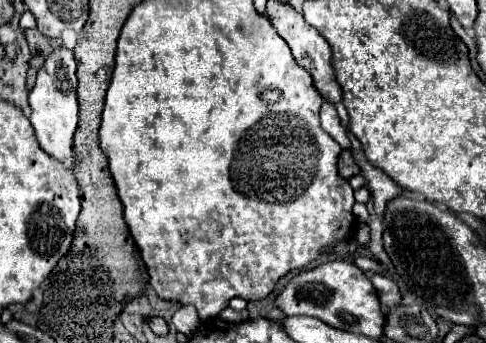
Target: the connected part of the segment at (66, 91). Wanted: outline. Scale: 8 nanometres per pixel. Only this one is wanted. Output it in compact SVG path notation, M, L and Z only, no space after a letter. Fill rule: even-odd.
M65 46L55 48L45 60L45 64L39 68L37 82L29 92L29 106L33 108L29 120L31 120L31 126L35 128L35 136L41 148L57 160L65 160L67 156L69 158L73 156L73 134L77 128L77 112L79 112L79 104L75 96L75 90L77 90L75 66L77 62L75 62L73 50Z

